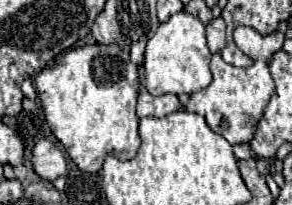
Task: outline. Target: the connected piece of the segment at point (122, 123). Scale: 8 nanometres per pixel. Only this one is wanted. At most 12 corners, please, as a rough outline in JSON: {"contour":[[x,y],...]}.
{"contour":[[82,45],[34,79],[80,171],[140,149],[138,65]]}

